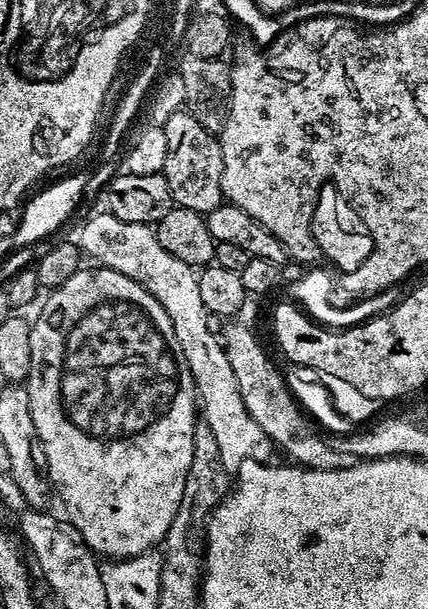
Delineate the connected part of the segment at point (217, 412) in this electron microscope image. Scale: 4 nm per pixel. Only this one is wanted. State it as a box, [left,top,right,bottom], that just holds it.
[76,212,276,472]

